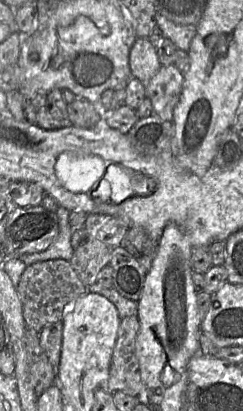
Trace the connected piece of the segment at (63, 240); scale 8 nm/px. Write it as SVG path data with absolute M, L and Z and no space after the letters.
M59 206L56 212L59 233L55 241L44 251L19 257L27 266L42 261L62 259L70 262L74 249L71 244L72 231L69 225L70 211Z

